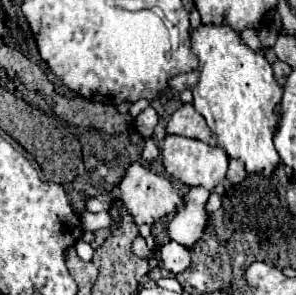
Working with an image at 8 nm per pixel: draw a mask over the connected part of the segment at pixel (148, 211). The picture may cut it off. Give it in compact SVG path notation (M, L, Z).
M134 163L122 179L122 201L136 225L152 225L160 217L174 213L182 201L166 177Z

